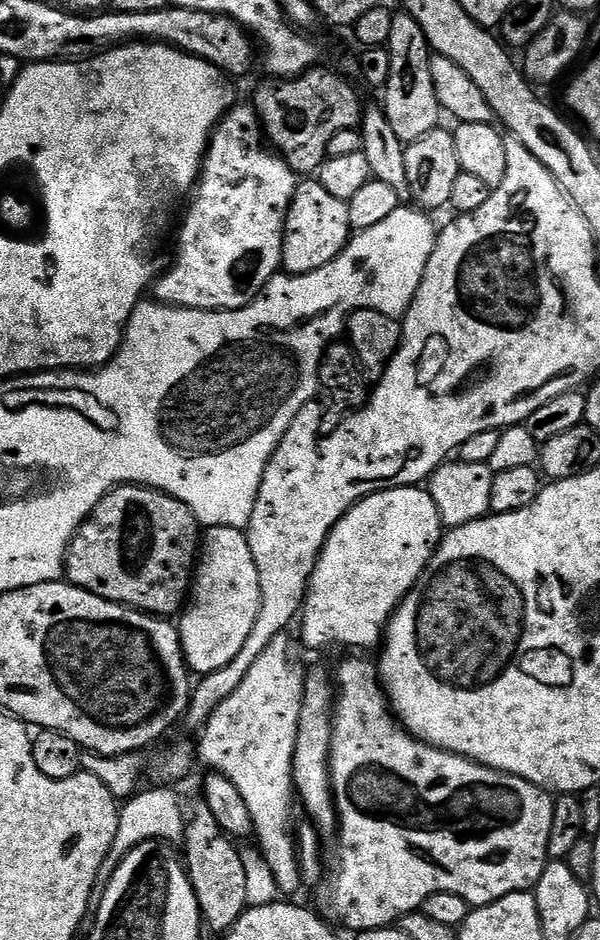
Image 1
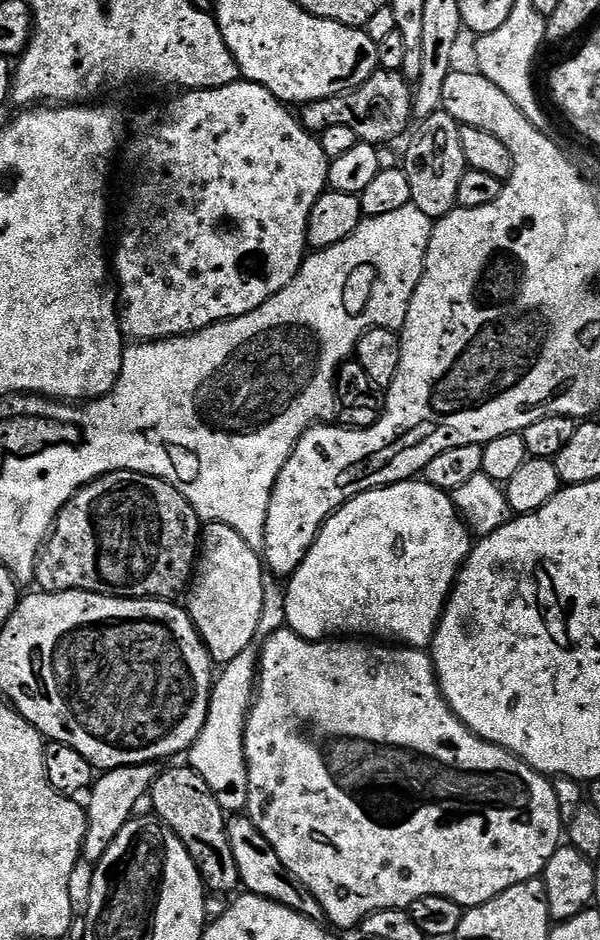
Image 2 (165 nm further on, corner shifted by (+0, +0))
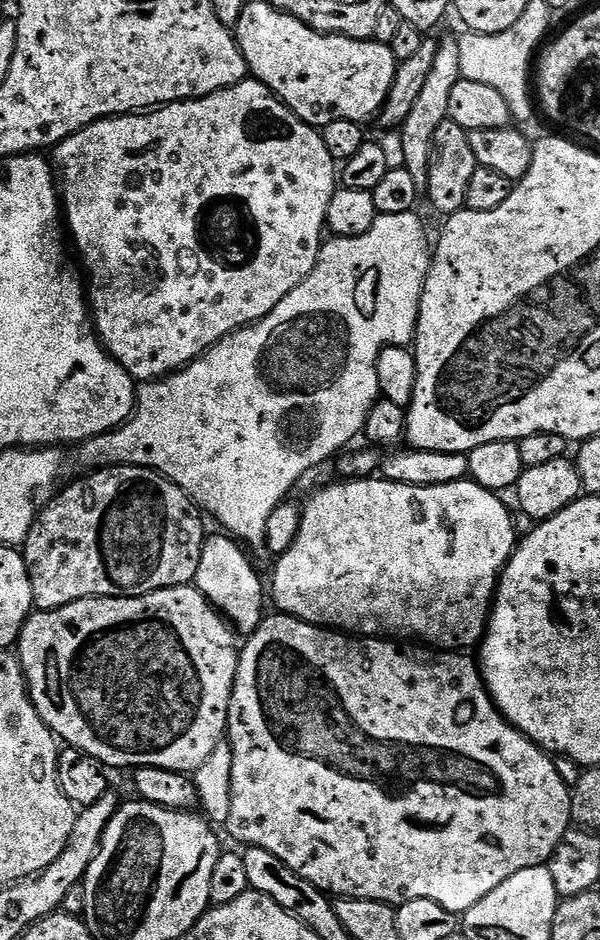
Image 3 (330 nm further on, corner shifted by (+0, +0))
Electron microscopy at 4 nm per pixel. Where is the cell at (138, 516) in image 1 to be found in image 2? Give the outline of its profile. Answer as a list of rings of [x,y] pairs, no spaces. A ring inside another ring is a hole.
[[[111,472],[90,481],[86,487],[79,488],[70,498],[70,502],[62,506],[47,540],[40,547],[40,553],[36,559],[34,584],[41,592],[97,592],[103,596],[122,596],[126,600],[172,600],[180,591],[181,595],[189,587],[196,566],[196,557],[200,551],[201,531],[202,521],[194,506],[190,506],[190,502],[186,502],[183,494],[174,490],[174,486],[170,486],[165,480],[137,472]]]

